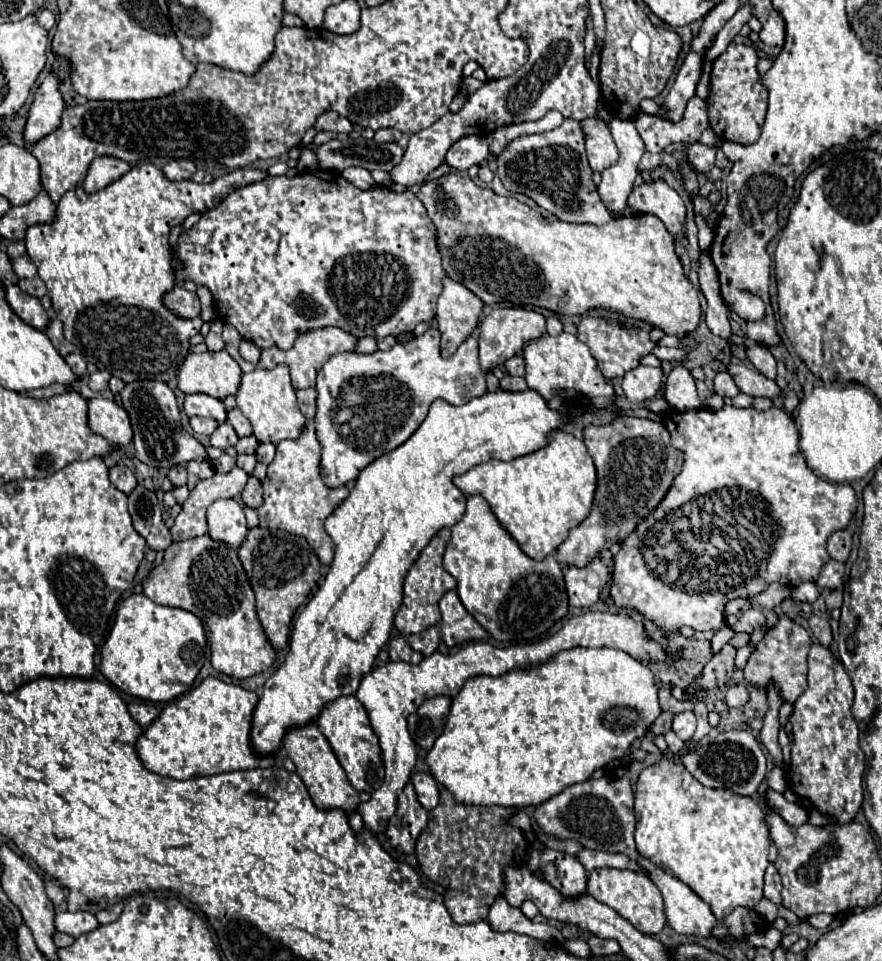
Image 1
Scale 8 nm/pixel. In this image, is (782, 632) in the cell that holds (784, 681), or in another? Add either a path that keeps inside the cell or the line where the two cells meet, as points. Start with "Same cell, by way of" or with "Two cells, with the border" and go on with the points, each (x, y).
Same cell, by way of (788, 667)

